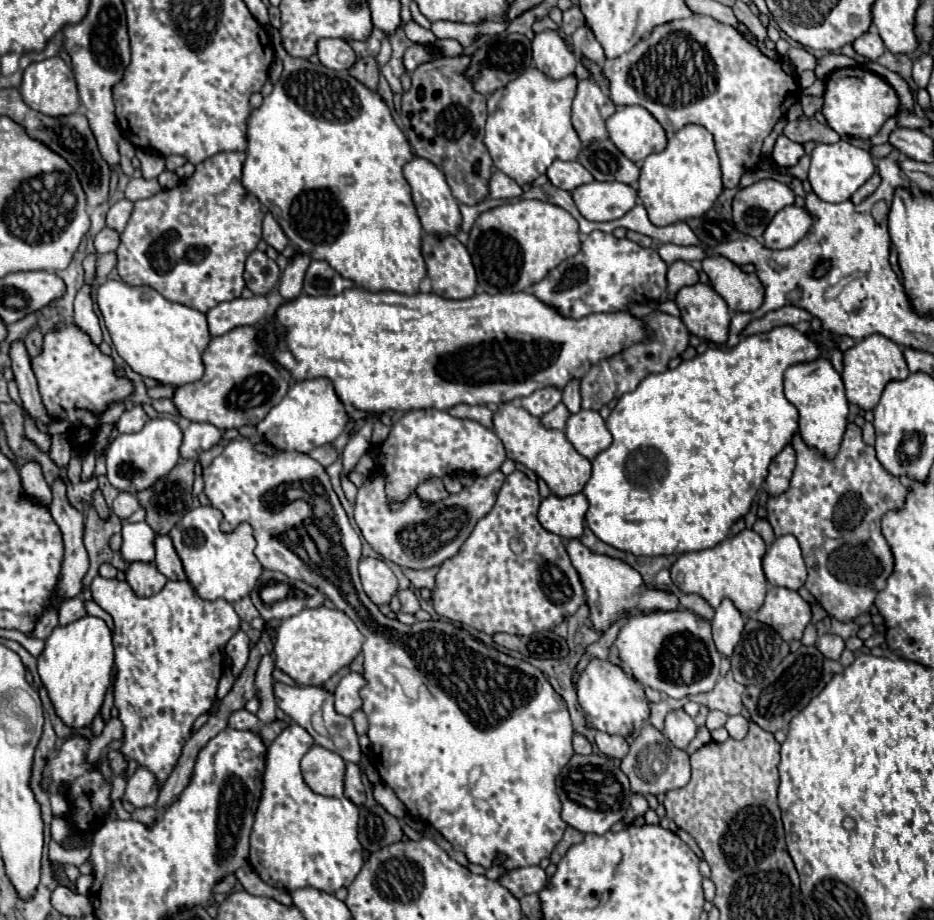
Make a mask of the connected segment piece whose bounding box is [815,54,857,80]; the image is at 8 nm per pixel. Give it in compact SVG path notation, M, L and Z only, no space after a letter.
M827 54L827 56L823 56L823 58L819 60L819 64L817 64L817 68L815 68L815 74L817 74L817 78L825 80L833 70L849 68L849 66L855 66L855 64L857 64L855 60L851 60L851 58L843 56L843 54Z

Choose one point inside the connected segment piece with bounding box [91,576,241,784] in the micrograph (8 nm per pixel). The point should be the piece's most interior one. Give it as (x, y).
(169, 647)

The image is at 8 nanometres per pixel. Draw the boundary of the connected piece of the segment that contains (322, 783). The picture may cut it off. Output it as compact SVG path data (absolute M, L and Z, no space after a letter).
M313 746L301 760L303 778L309 788L321 796L343 798L343 778L345 778L345 760L323 748Z

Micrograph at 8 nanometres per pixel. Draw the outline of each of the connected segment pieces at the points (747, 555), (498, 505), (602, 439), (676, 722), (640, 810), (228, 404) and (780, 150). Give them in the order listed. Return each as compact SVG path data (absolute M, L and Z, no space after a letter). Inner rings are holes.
M745 528L739 534L725 538L711 550L681 554L671 566L671 578L679 590L703 596L713 608L717 608L723 598L731 598L739 612L757 612L767 592L767 578L761 568L765 550L767 546L763 538L757 532Z
M515 470L505 478L493 510L477 522L471 536L463 542L459 554L445 560L435 576L431 598L439 616L445 616L459 624L467 624L489 636L497 632L529 636L535 632L551 630L567 616L577 612L577 608L585 602L583 584L579 580L579 574L575 572L575 566L571 564L571 558L567 556L563 538L547 532L539 524L539 504L541 496L537 490L537 482L529 480L521 470Z
M579 410L577 414L571 414L565 436L573 448L589 460L593 460L611 444L611 432L595 410Z
M671 710L665 718L665 736L677 746L687 748L687 744L695 738L697 724L685 710Z
M635 794L633 800L631 800L631 806L629 806L629 812L627 812L627 816L625 816L625 824L631 824L631 820L633 820L635 816L643 816L647 808L649 808L647 800L645 800L641 794Z
M267 324L265 334L269 346L261 344L257 334L259 332L251 326L241 326L209 342L203 352L203 378L193 384L183 384L173 392L171 400L183 418L191 422L209 422L219 430L241 428L245 424L257 424L275 404L279 404L279 400L283 400L289 388L289 378L271 356L275 334Z
M779 136L777 142L775 142L775 148L773 148L773 152L771 152L771 158L775 160L777 166L781 166L781 168L791 168L791 166L797 164L797 160L799 160L803 154L805 154L805 150L803 150L801 144L797 144L797 142L793 142L793 140L785 138L785 136Z

